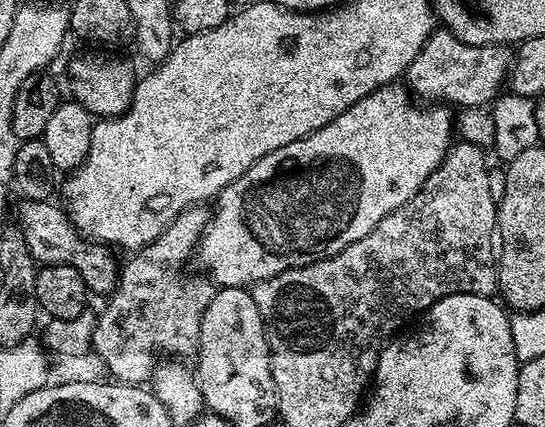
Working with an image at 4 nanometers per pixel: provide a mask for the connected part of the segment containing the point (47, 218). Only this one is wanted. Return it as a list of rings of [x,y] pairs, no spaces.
[[[24,200],[22,204],[23,206],[19,209],[17,227],[36,262],[43,265],[72,265],[77,271],[81,271],[81,279],[85,279],[87,288],[92,294],[114,293],[115,284],[119,282],[121,265],[118,260],[115,262],[114,255],[116,254],[108,246],[82,237],[58,204],[51,201],[29,200]]]

